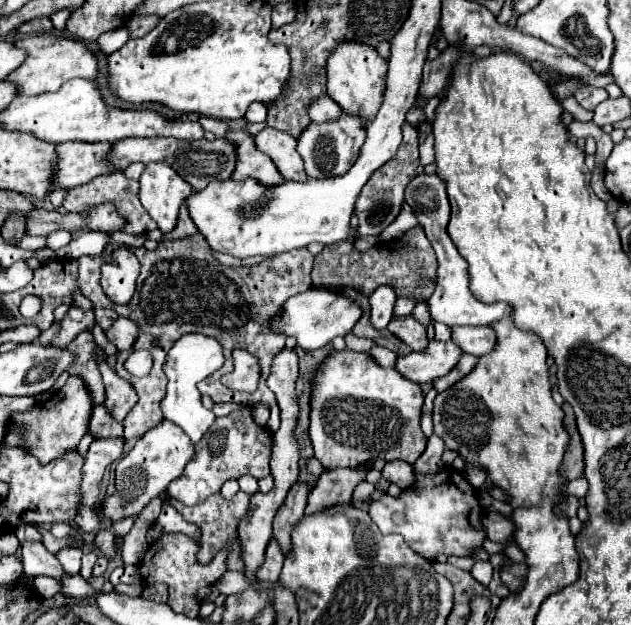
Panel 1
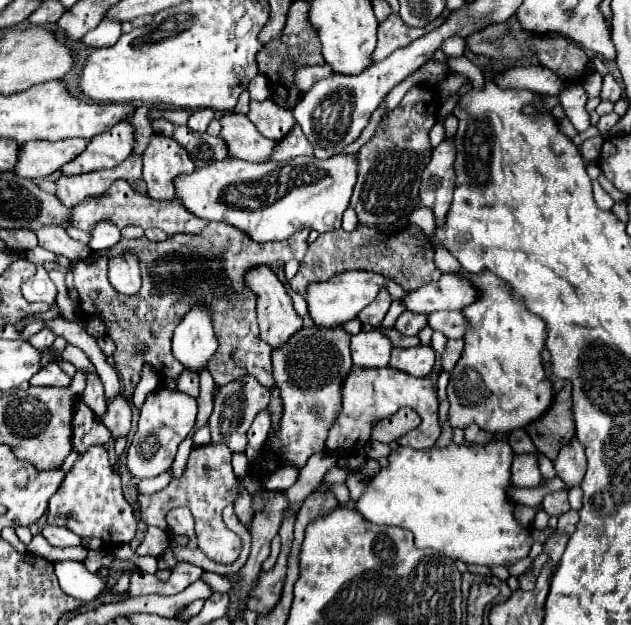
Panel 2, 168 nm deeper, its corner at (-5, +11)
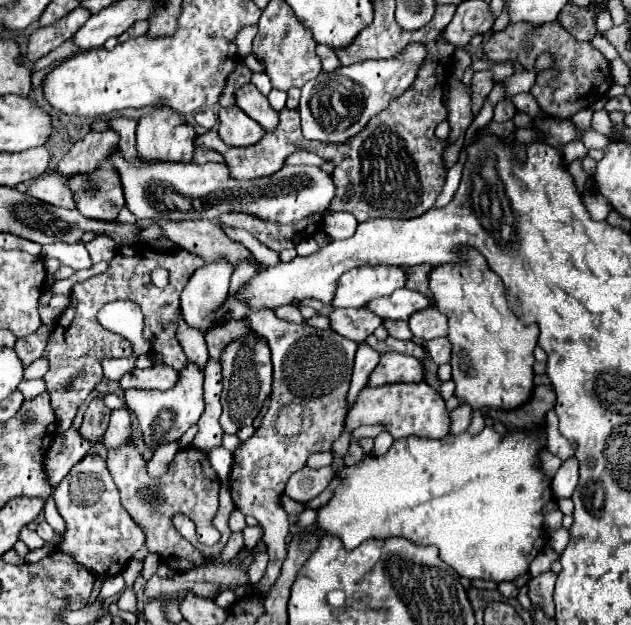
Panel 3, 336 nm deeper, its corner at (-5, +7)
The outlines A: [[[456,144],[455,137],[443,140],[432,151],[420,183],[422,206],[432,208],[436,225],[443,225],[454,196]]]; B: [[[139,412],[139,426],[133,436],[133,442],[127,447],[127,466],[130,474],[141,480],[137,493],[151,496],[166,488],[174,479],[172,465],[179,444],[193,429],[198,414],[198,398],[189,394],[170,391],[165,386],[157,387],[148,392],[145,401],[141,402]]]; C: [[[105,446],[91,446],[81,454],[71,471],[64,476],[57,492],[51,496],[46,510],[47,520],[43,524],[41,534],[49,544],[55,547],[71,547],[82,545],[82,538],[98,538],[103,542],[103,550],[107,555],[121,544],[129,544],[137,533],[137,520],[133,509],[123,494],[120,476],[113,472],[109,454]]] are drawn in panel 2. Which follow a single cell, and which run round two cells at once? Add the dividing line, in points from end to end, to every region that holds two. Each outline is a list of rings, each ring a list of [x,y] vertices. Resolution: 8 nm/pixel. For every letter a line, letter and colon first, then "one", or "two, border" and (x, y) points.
A: one
B: two, border (171, 469), (169, 468), (156, 476), (144, 477), (141, 480)
C: two, border (46, 522), (67, 527), (81, 538)

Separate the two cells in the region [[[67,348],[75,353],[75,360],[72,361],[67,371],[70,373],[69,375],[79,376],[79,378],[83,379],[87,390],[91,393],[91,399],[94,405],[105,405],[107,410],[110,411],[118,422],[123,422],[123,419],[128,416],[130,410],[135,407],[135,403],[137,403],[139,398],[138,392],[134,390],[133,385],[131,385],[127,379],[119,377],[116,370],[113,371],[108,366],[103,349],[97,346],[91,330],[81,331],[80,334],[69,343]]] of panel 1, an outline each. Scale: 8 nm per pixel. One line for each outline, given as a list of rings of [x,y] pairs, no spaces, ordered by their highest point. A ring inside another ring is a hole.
[[[91,330],[81,331],[67,346],[75,353],[75,360],[72,361],[67,372],[70,376],[79,376],[83,379],[94,405],[103,405],[106,401],[106,393],[95,354],[96,346]]]
[[[96,346],[95,354],[106,393],[106,401],[103,405],[118,422],[123,422],[130,410],[135,407],[139,398],[138,392],[127,379],[119,377],[116,370],[113,371],[108,366],[102,347]]]

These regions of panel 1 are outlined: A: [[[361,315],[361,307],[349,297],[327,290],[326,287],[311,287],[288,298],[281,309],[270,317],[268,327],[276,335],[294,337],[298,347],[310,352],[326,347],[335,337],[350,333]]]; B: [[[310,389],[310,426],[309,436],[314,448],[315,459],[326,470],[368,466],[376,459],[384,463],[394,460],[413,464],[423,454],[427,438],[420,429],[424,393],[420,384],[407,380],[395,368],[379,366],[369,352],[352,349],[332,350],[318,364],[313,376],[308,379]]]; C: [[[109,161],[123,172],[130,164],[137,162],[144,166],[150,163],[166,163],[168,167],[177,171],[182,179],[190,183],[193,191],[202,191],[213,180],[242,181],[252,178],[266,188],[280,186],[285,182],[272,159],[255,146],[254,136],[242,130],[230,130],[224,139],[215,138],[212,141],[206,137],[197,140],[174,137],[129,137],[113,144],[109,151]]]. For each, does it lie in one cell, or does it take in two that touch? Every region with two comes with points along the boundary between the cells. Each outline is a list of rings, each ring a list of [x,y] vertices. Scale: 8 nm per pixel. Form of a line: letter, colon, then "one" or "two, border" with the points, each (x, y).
A: one
B: one
C: two, border (225, 138), (231, 140), (236, 145), (237, 158), (235, 169), (231, 173), (231, 179)

